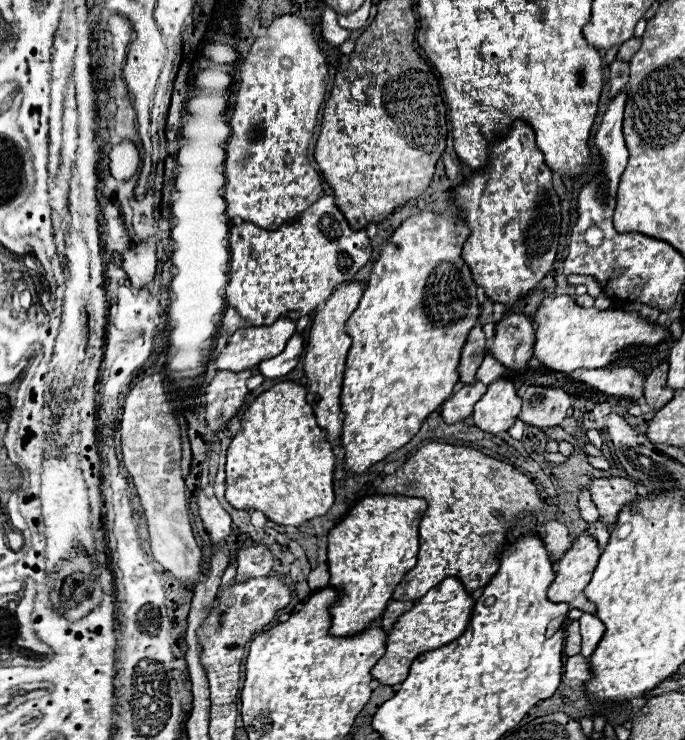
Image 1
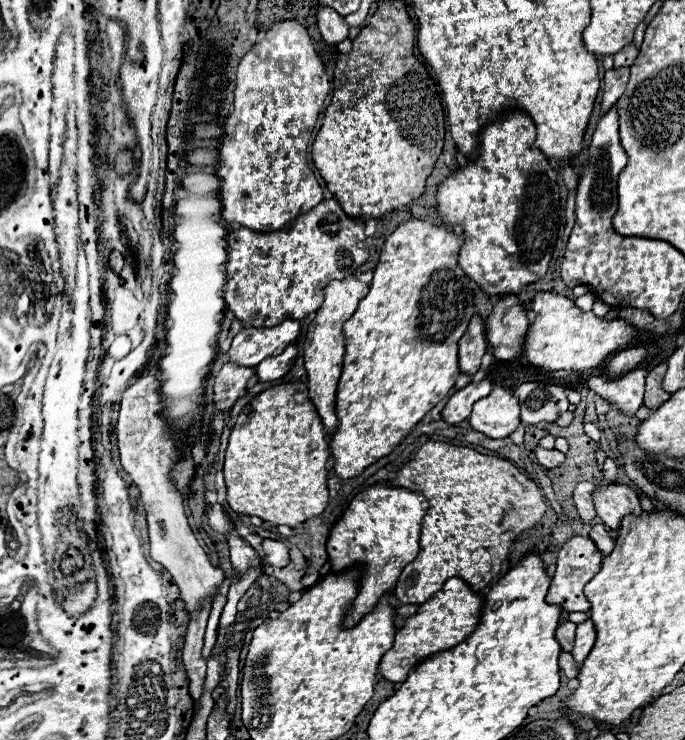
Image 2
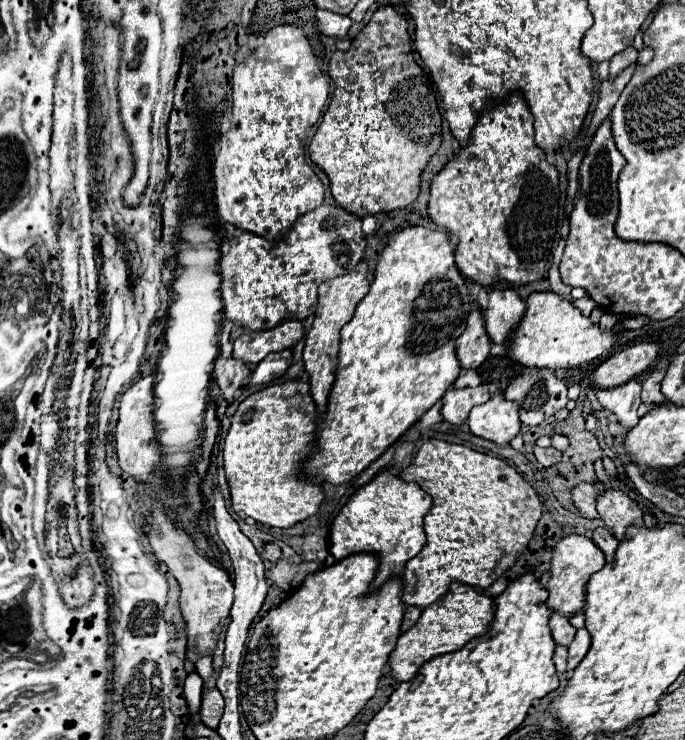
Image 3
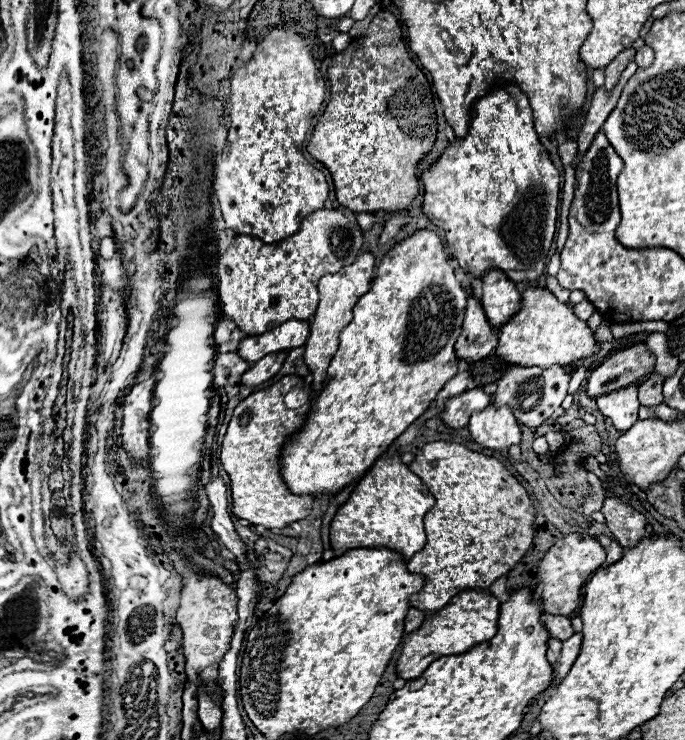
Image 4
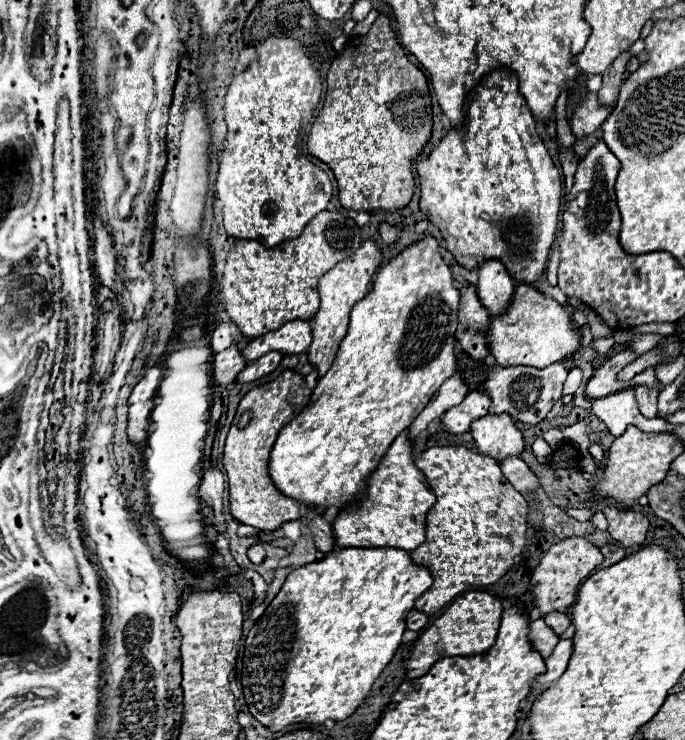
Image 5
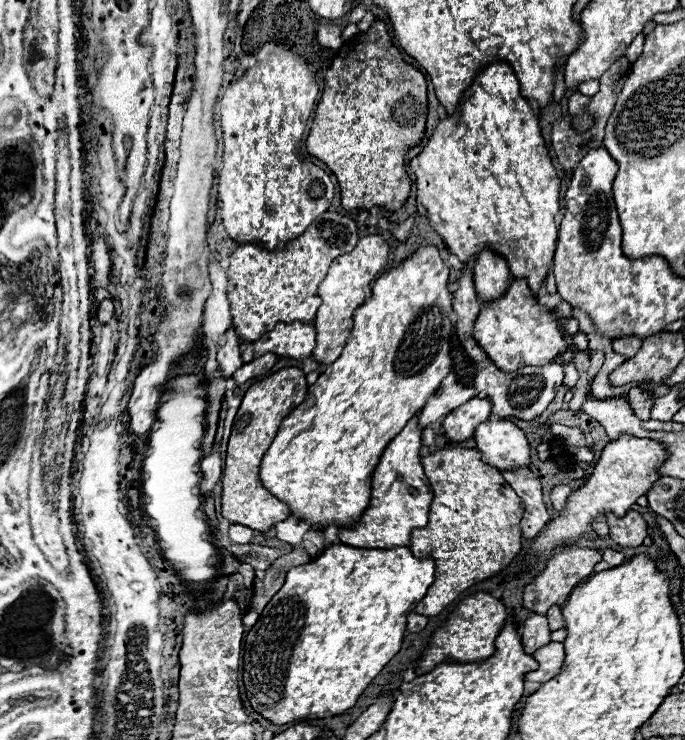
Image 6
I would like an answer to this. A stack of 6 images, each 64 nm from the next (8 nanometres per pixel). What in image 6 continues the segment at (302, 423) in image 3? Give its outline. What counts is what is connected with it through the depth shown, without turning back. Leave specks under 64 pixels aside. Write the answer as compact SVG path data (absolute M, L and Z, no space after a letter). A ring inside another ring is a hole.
M282 368L272 376L264 378L262 382L252 384L244 394L240 410L234 418L226 460L224 460L224 472L222 472L222 496L220 496L222 518L226 518L232 524L242 524L252 530L266 532L276 522L286 520L290 514L288 506L282 504L276 496L268 494L268 490L260 484L258 466L268 446L272 444L284 416L296 406L294 402L296 386L308 386L306 374L298 368Z

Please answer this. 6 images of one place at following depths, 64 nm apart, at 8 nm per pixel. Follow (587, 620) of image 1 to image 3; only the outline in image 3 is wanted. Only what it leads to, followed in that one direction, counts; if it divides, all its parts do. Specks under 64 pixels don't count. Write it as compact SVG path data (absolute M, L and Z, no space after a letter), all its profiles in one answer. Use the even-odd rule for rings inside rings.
M580 628L568 646L568 672L572 672L572 668L576 668L576 664L580 664L580 660L586 656L588 648L590 648L590 634L586 628Z

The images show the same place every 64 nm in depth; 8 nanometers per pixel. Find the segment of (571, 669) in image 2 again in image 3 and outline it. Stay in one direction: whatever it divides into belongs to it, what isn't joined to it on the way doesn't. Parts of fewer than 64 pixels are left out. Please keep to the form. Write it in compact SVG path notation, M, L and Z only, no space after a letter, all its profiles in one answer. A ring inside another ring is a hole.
M556 644L552 660L554 660L556 670L558 670L560 674L564 674L564 672L566 672L566 652L564 652L564 646L562 646L562 644Z

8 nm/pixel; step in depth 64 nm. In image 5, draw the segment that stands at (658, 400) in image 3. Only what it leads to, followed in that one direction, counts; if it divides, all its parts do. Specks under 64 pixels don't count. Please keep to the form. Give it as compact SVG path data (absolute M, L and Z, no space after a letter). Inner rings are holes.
M636 386L634 388L634 398L638 404L638 410L642 416L646 418L654 418L656 416L656 404L658 404L658 390L648 390L644 386Z

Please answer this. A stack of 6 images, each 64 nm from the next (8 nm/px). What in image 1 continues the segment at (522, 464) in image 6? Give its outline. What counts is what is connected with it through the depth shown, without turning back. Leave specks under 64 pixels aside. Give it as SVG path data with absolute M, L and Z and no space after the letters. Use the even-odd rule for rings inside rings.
M496 378L490 382L488 392L474 406L474 424L490 434L506 432L520 414L522 400L516 396L516 388L506 378Z

